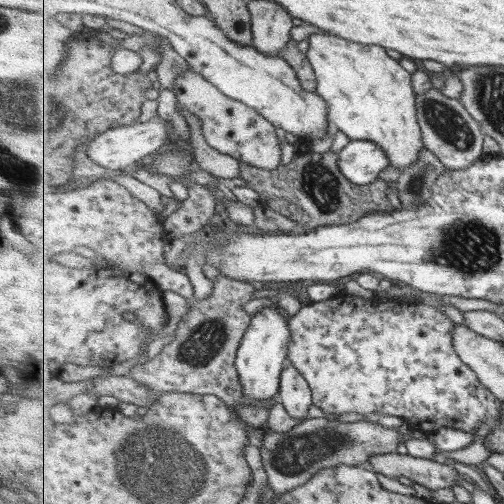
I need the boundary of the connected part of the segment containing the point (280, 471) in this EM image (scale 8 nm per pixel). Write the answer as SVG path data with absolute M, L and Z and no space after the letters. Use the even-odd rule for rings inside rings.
M310 418L303 420L292 429L286 432L270 432L266 433L263 441L261 452L263 456L263 464L265 470L269 474L271 480L271 488L275 492L275 500L287 495L287 493L301 487L309 480L313 479L321 470L332 467L339 467L342 465L365 466L373 456L381 454L391 454L397 452L397 446L403 442L399 432L396 429L386 428L378 423L371 423L371 421L356 421L352 423L345 423L331 418Z

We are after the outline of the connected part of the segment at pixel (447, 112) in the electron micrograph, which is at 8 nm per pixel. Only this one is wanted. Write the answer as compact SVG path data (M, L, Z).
M431 88L427 92L416 93L416 101L417 119L421 124L424 145L443 161L447 170L466 169L485 155L484 130L459 98L448 98L440 89Z

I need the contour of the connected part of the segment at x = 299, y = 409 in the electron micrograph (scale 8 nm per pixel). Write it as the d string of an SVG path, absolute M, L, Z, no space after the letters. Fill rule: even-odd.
M287 362L280 378L280 401L289 411L289 416L303 418L309 414L309 408L314 405L312 390L308 380Z

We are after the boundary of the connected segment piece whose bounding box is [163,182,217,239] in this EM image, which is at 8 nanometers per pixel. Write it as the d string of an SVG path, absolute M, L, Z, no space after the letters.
M188 182L183 184L187 190L187 198L181 201L181 206L169 217L165 217L165 230L169 239L181 238L182 236L201 230L204 224L209 222L209 218L215 214L217 202L211 193L213 190L207 189L207 185L199 185Z

